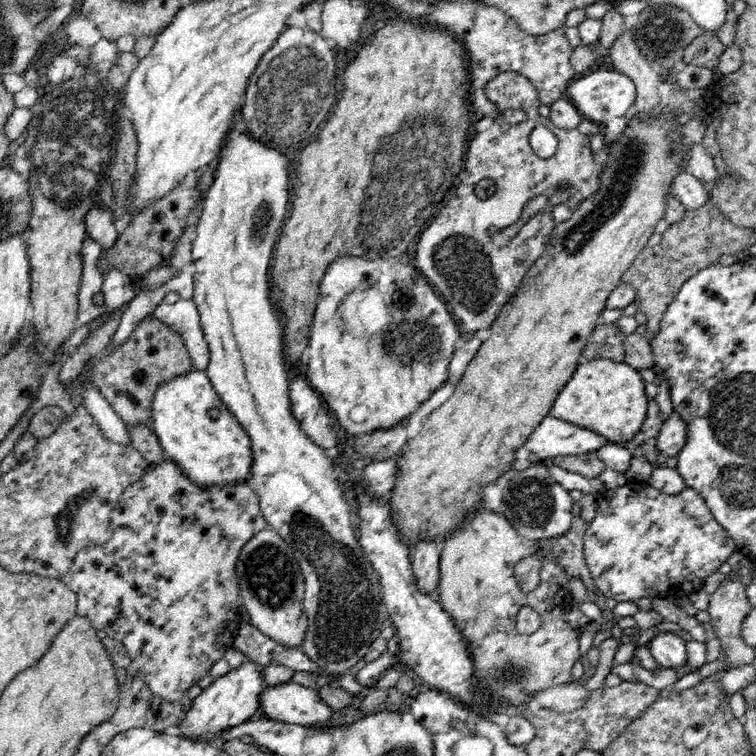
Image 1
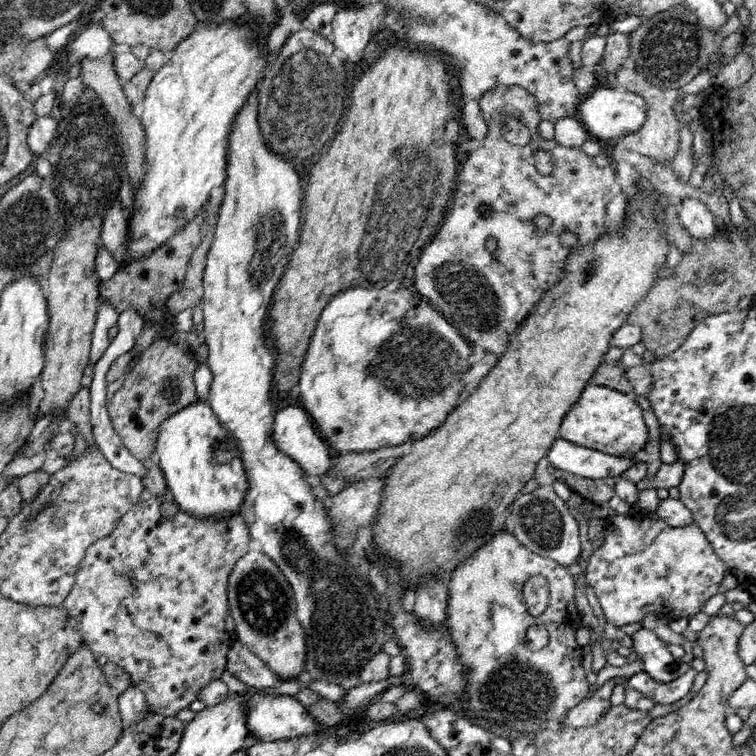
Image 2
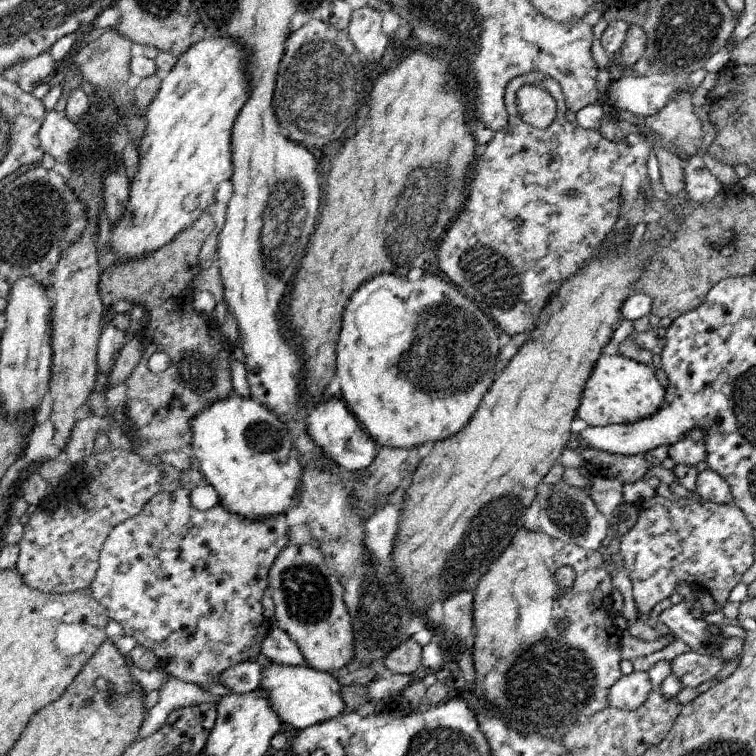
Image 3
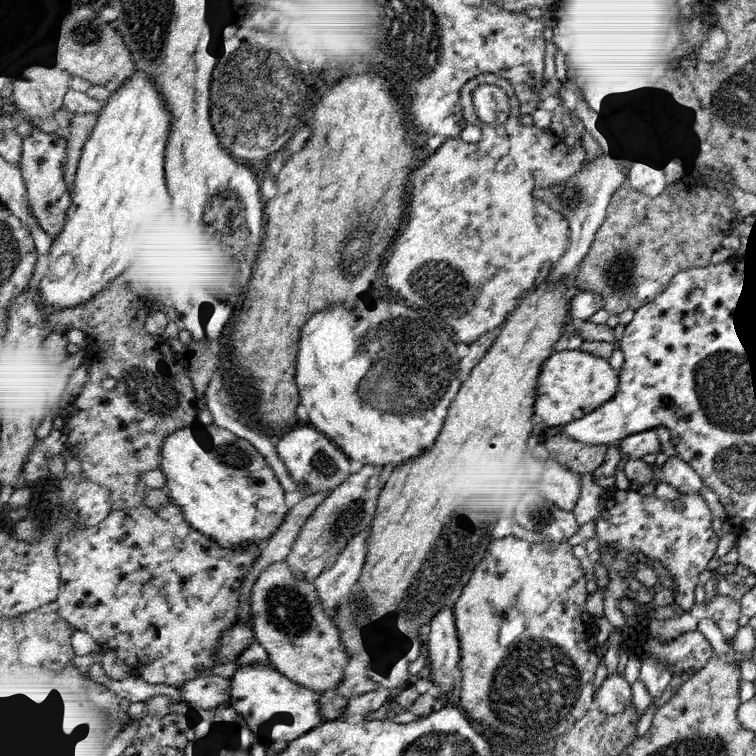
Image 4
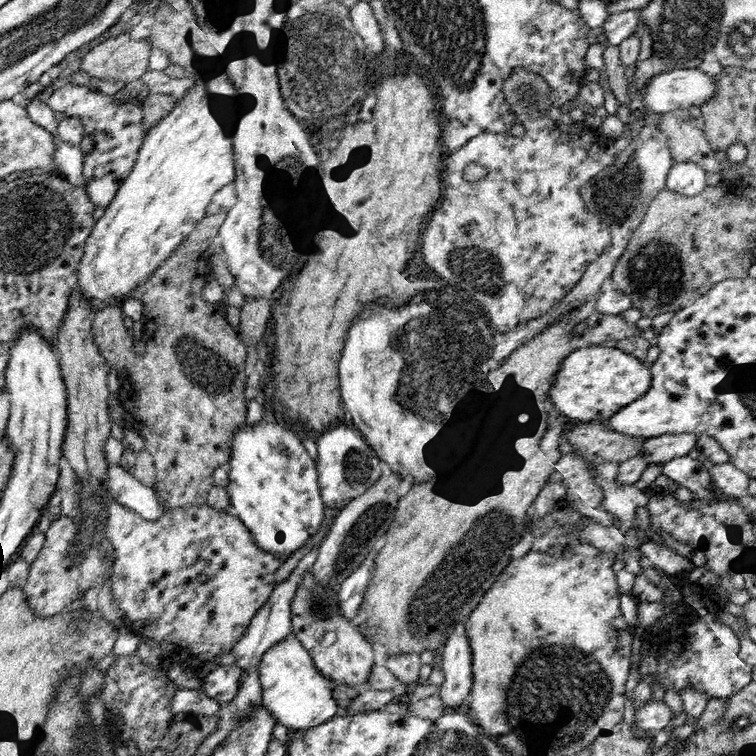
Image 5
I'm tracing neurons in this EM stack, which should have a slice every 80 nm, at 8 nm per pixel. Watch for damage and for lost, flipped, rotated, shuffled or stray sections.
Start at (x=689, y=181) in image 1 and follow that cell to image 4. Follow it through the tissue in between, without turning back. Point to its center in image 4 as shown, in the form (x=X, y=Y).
(x=647, y=178)

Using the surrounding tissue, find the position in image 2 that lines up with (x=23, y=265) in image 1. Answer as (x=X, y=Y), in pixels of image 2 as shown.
(x=45, y=290)

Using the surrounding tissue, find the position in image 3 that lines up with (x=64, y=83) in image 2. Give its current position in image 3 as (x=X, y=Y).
(x=73, y=82)

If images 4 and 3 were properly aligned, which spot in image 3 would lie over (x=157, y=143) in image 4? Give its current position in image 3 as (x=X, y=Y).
(x=220, y=118)

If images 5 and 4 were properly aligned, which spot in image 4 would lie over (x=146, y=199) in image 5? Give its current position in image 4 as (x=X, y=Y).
(x=88, y=228)

